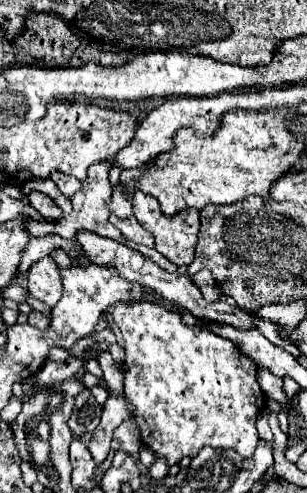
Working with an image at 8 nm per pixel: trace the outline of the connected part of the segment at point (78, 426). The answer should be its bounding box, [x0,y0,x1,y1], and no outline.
[69,389,101,437]

